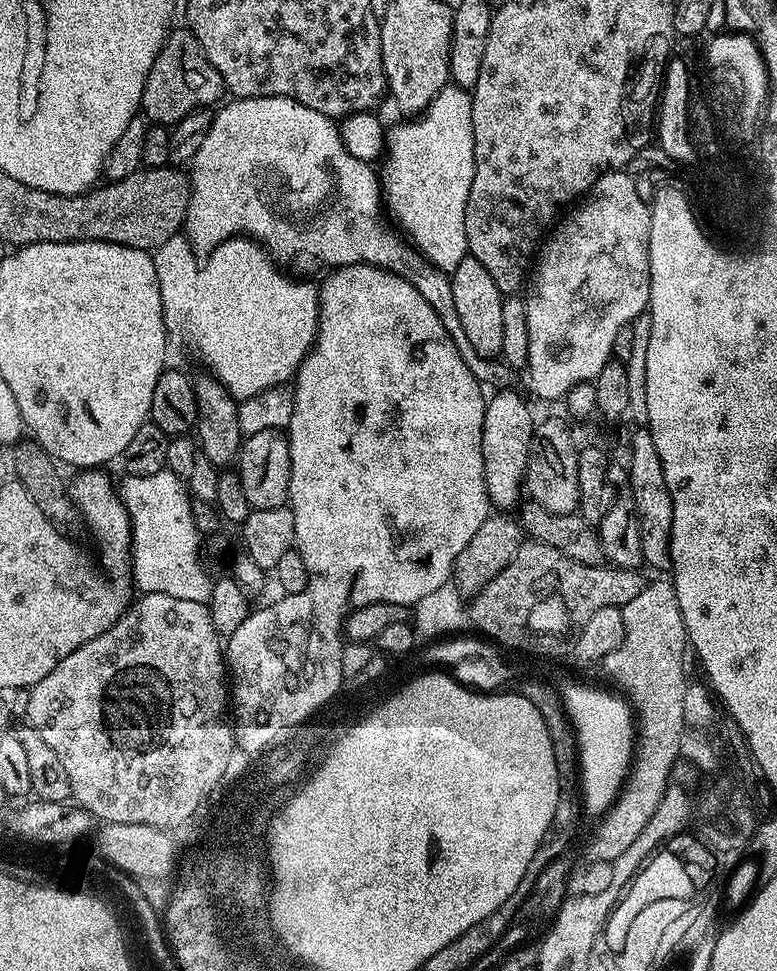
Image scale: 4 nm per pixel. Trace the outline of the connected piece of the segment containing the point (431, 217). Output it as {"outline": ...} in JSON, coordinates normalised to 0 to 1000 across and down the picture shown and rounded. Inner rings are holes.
{"outline":[[[578,85],[553,105],[553,109],[534,122],[520,122],[516,128],[510,128],[497,136],[497,160],[493,162],[494,177],[492,173],[492,206],[505,217],[507,226],[515,230],[514,238],[544,262],[560,276],[568,276],[574,281],[580,281],[595,270],[595,266],[602,263],[602,250],[600,249],[600,208],[605,204],[605,187],[610,187],[610,130],[607,129],[607,100],[598,92]]]}

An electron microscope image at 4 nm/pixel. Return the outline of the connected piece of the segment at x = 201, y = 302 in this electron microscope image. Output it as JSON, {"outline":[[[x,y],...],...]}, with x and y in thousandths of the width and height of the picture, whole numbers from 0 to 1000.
{"outline":[[[228,241],[220,243],[211,250],[210,255],[199,256],[198,267],[201,269],[201,281],[206,291],[206,302],[208,303],[208,323],[211,324],[211,335],[216,338],[223,347],[233,346],[245,357],[252,361],[252,367],[264,375],[266,382],[277,390],[293,399],[295,406],[305,414],[319,412],[327,406],[337,406],[337,402],[347,402],[369,396],[380,388],[381,382],[385,381],[386,375],[396,368],[396,363],[402,359],[402,353],[407,350],[407,341],[412,335],[412,303],[408,294],[404,291],[395,292],[395,287],[382,286],[380,283],[364,284],[359,280],[356,269],[345,263],[344,255],[338,251],[317,243],[300,243],[299,246],[286,249],[281,254],[266,261],[263,276],[257,276],[259,265],[251,255],[242,249],[241,242]]]}

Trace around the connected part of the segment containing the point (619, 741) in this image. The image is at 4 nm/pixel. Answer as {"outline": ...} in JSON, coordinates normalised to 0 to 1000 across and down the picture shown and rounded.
{"outline":[[[741,700],[726,703],[718,711],[731,742],[741,755],[748,835],[755,843],[773,843],[786,832],[802,813],[816,781],[816,733],[799,716],[790,715]]]}

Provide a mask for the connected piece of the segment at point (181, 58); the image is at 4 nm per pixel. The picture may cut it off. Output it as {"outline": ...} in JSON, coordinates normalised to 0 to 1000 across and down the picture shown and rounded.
{"outline":[[[227,27],[218,32],[208,51],[203,51],[198,68],[193,68],[180,109],[184,118],[197,129],[223,130],[246,115],[282,108],[283,98],[290,98],[290,95],[286,76],[281,76],[281,72],[275,72],[275,68],[263,59],[255,39],[250,39],[241,28]]]}

